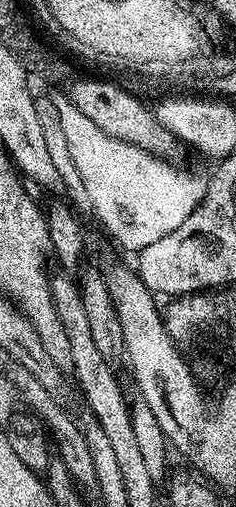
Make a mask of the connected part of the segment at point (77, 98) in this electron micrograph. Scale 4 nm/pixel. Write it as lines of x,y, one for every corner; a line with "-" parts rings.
79,80
69,89
71,104
85,114
105,134
109,134
118,140
125,140
130,144
137,144
147,152
167,154
171,147
177,144
177,139
168,128
163,126
155,117
150,107
143,108
143,104
131,92
110,84
107,80

